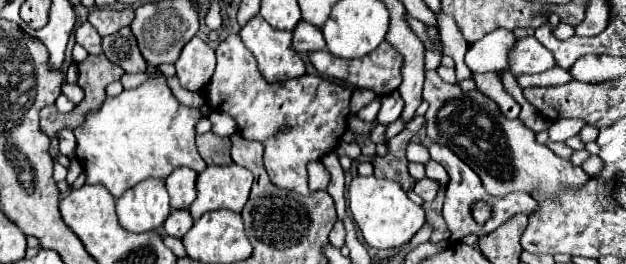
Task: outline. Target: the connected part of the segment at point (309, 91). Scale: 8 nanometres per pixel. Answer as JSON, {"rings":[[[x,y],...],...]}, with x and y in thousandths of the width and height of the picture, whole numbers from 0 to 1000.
{"rings":[[[380,133],[351,155],[345,223],[345,269],[323,337],[329,398],[339,420],[371,436],[387,519],[422,542],[422,640],[441,708],[495,739],[489,625],[537,564],[553,496],[562,337],[537,307],[521,307],[511,284],[482,284],[454,314],[425,314],[412,277],[409,223],[390,186]]]}

